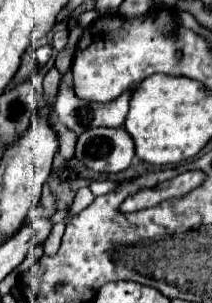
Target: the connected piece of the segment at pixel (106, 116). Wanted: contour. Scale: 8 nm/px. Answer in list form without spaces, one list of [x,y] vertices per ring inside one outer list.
[[[69,67],[61,79],[61,87],[55,101],[55,113],[65,127],[81,135],[83,131],[95,127],[121,127],[129,111],[129,99],[131,91],[125,91],[123,95],[119,95],[119,99],[107,103],[79,99],[73,91],[73,73]]]

